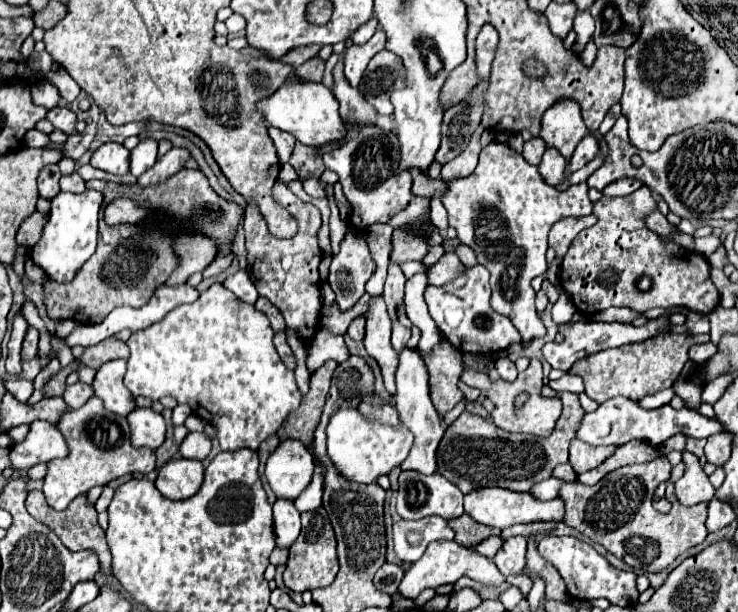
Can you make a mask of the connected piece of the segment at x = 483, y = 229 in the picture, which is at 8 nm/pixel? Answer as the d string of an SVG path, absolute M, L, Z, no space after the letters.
M492 142L480 152L480 162L468 178L454 180L448 186L448 192L442 198L442 204L448 212L448 222L458 230L458 238L462 244L470 246L476 256L478 264L486 266L490 272L490 286L492 286L492 308L512 320L516 330L520 332L522 340L534 340L546 334L542 320L534 308L534 288L530 282L546 272L546 250L548 250L548 232L560 218L580 218L592 214L592 202L588 198L588 184L570 186L566 192L558 192L554 186L548 186L536 166L530 166L520 154L512 152L506 144Z

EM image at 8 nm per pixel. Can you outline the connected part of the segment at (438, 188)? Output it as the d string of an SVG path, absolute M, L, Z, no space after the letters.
M416 170L416 174L412 174L412 194L414 194L414 196L432 200L434 194L436 194L436 196L442 196L444 190L446 190L444 182L440 182L440 180L430 180L424 172L418 172L418 170Z

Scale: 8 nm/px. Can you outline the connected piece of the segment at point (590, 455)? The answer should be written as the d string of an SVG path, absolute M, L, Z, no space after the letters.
M580 440L570 442L570 464L576 470L576 474L582 474L586 470L596 468L600 462L604 462L616 448L614 446L588 446Z

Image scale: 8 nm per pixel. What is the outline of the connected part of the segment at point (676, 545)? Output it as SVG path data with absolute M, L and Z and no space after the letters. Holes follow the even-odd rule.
M658 456L646 464L630 464L618 468L594 486L584 486L580 482L564 484L558 494L558 498L564 498L562 522L582 532L586 538L602 544L628 566L644 572L660 572L684 550L700 544L708 536L704 526L708 504L700 502L696 506L682 506L674 498L670 470L672 466L668 458ZM660 482L666 484L666 498L672 502L672 510L668 514L660 514L652 508L652 496Z

